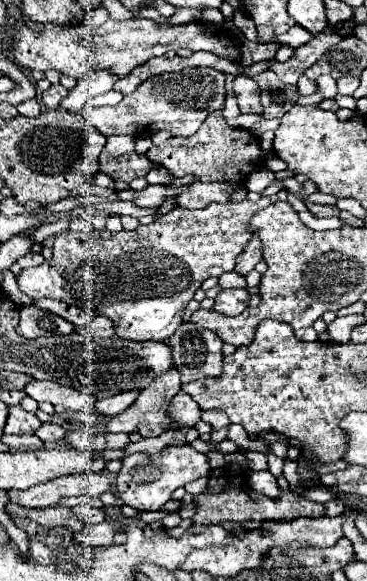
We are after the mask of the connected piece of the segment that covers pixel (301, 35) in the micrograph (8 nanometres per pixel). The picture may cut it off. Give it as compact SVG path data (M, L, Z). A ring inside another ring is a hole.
M294 25L294 27L290 27L286 31L286 35L280 35L276 41L284 43L284 45L288 45L292 49L296 49L296 47L304 45L306 41L310 41L310 37L312 37L312 33L308 33L308 29L300 29L300 25Z

